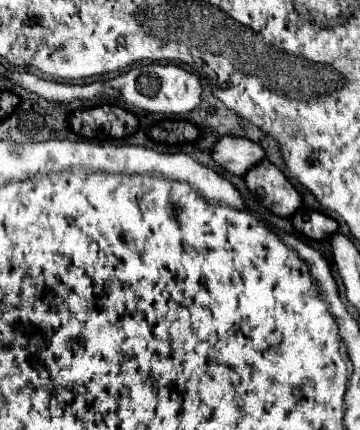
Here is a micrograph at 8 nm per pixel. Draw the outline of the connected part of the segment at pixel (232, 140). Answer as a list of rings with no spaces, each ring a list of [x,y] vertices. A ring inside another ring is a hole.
[[[222,136],[212,146],[212,160],[238,176],[244,176],[244,172],[248,172],[248,168],[258,164],[262,158],[264,150],[248,138]]]

